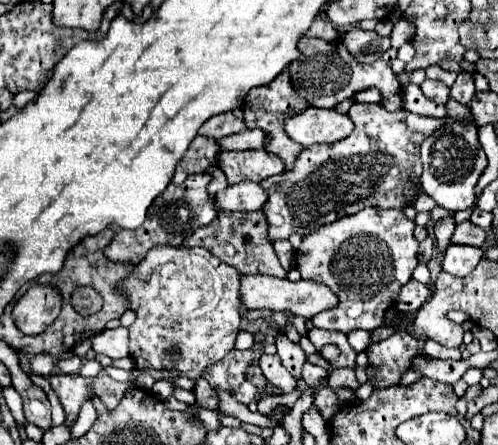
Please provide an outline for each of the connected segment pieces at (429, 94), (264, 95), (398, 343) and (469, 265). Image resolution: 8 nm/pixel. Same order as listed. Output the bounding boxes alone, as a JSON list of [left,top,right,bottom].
[[420,80,450,104],[244,72,308,170],[368,332,420,388],[442,246,482,278]]

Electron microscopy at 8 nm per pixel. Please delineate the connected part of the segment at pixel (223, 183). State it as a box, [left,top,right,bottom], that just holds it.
[207,168,228,196]

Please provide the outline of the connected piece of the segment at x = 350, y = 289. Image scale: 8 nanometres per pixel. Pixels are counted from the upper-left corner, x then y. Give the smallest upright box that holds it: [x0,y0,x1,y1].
[296,208,418,334]

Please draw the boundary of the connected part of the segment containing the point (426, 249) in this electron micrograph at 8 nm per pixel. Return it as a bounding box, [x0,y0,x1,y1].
[420,236,434,264]

